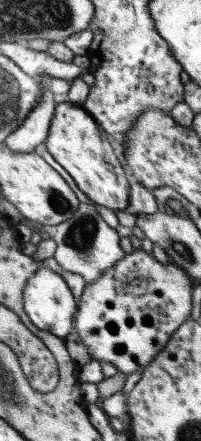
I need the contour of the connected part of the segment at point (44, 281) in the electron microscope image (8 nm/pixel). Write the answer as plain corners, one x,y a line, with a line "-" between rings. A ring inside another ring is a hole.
41,262
38,264
36,273
27,280
21,299
23,299
23,309
27,317
37,329
49,332
62,340
73,329
71,320
76,307
67,284
59,274
41,266

